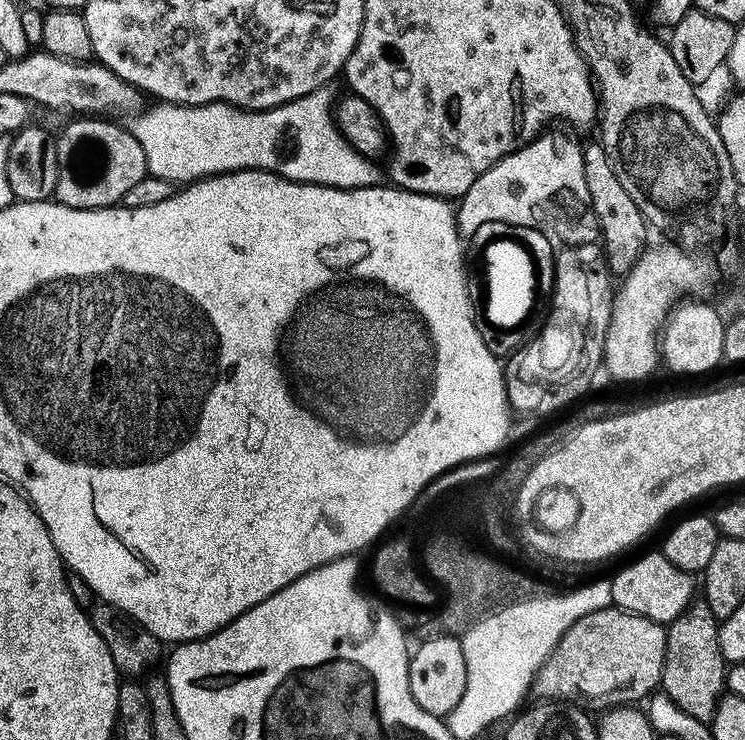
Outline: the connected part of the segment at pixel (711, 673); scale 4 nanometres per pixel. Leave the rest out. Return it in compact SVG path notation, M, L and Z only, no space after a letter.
M704 598L688 605L680 616L667 625L666 662L662 670L660 688L686 714L708 722L716 713L716 703L725 695L726 661L719 649L721 621L711 613Z

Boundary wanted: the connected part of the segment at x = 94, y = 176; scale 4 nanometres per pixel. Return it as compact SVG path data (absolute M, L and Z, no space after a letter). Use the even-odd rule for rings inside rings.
M72 118L68 125L61 132L55 133L55 142L58 158L58 180L55 190L55 199L59 203L70 206L71 208L110 208L119 205L124 199L126 190L131 190L137 182L142 182L142 178L148 175L148 167L146 166L146 153L142 151L142 145L138 143L138 138L134 138L134 134L128 131L123 123L111 124L108 120L100 120L104 118Z

